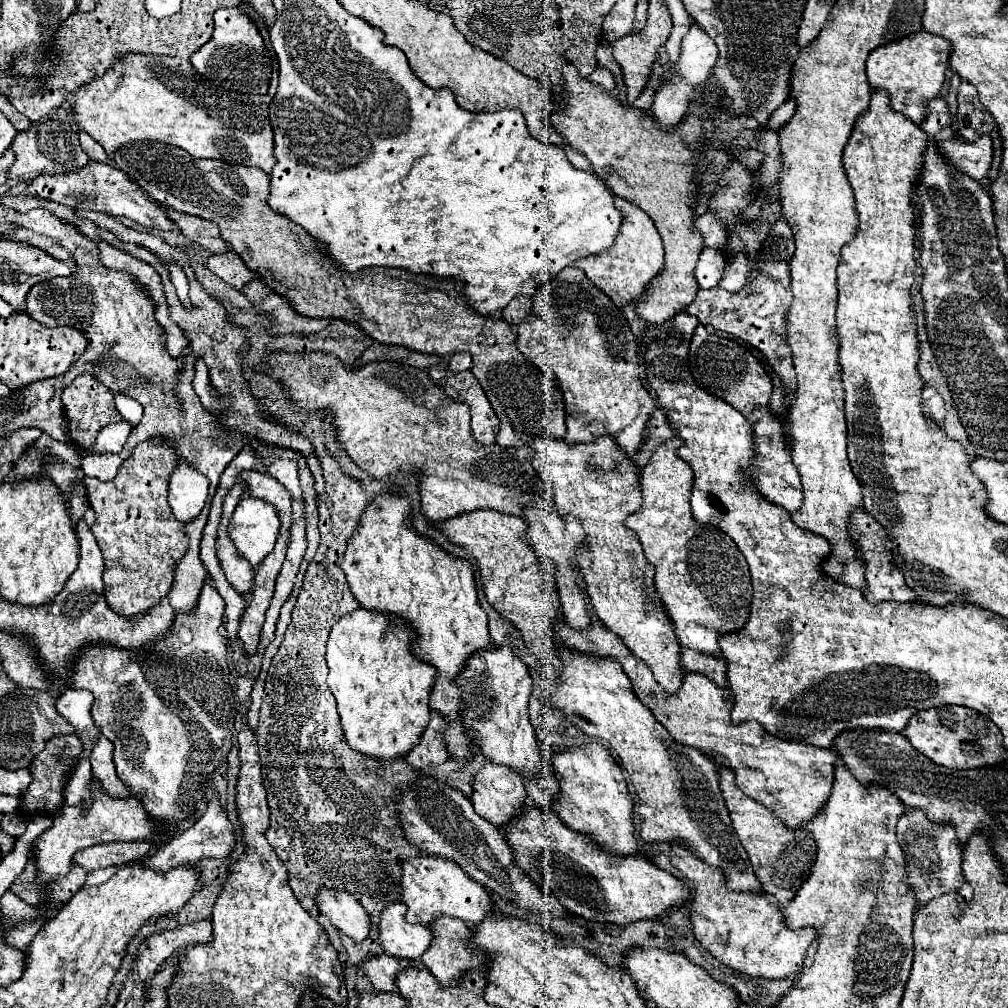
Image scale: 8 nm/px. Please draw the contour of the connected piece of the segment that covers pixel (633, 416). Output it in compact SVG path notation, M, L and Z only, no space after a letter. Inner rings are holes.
M566 268L562 276L558 276L554 282L542 284L540 290L532 296L530 316L518 326L518 348L522 350L522 354L526 354L526 358L534 360L538 368L544 368L548 372L552 370L562 386L568 426L564 442L590 444L600 436L610 436L626 456L638 456L640 448L646 444L646 428L658 404L644 384L638 342L622 310L618 310L614 302L606 298L606 294L590 286L590 282L586 282L578 268Z

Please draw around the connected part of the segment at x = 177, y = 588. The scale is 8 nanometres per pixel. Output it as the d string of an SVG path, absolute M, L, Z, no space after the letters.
M202 514L184 528L190 540L186 558L176 570L174 586L170 588L168 600L174 612L194 612L198 606L198 596L206 582L206 566L200 560L200 542L202 542Z

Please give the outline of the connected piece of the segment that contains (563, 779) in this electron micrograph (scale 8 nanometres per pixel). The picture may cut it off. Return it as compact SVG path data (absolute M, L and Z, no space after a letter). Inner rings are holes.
M590 742L586 746L576 748L558 748L542 752L546 760L542 772L530 780L526 780L526 794L528 798L548 810L554 810L568 828L576 832L590 834L612 850L612 854L636 854L636 840L632 828L632 796L628 792L622 768L610 756L608 748L600 742ZM552 778L558 786L558 794L548 800L542 788L542 782Z

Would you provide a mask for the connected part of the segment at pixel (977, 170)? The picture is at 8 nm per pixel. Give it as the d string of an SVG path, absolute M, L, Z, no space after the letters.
M984 134L976 142L966 142L956 138L944 140L938 142L938 148L946 158L950 158L950 162L956 168L970 174L974 180L982 180L990 170L994 148L992 148L992 138L988 134Z

